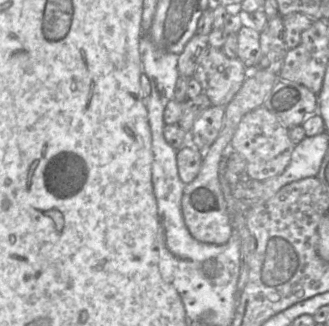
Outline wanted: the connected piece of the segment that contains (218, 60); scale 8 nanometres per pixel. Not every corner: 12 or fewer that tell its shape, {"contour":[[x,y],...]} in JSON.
{"contour":[[208,45],[194,78],[213,106],[225,107],[249,69]]}

